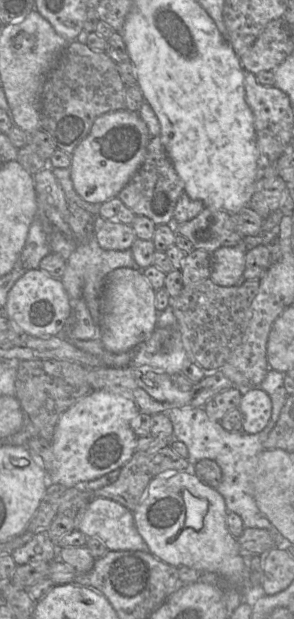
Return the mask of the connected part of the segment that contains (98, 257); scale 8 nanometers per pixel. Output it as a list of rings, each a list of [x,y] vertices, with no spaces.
[[[93,235],[88,241],[78,244],[77,248],[67,259],[64,274],[61,277],[61,282],[72,303],[72,310],[76,302],[82,298],[83,287],[86,282],[100,283],[102,287],[104,286],[107,275],[118,268],[144,270],[134,260],[131,248],[126,250],[105,250],[100,247],[95,235]]]

